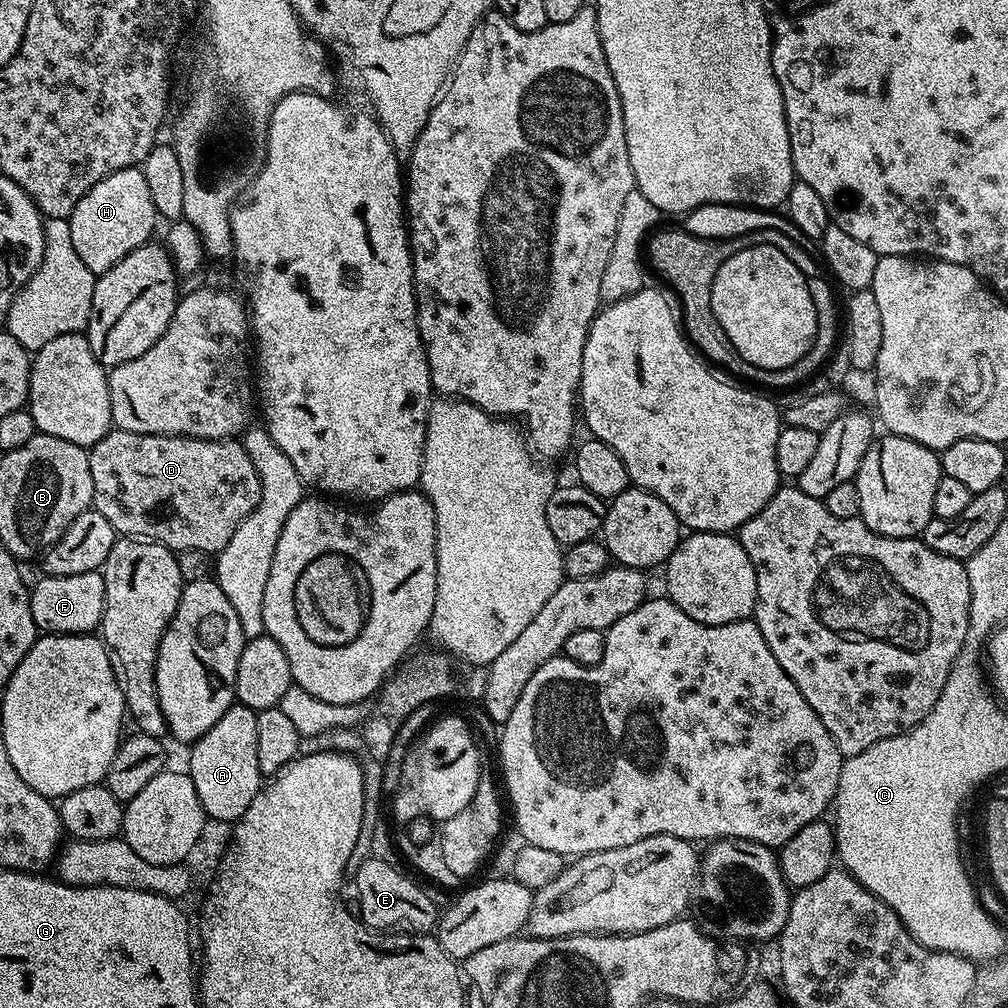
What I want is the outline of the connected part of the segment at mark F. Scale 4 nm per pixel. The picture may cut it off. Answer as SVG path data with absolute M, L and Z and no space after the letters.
M103 571L69 576L41 575L39 579L36 585L31 585L28 597L30 614L41 633L78 636L92 634L99 629L100 619L104 613Z

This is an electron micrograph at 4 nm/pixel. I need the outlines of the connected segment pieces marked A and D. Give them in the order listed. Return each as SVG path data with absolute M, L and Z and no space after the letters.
M234 702L226 710L226 714L222 714L222 718L218 718L218 722L214 722L214 726L210 726L210 730L206 730L206 734L202 734L202 738L198 738L191 745L192 753L188 756L186 771L188 777L194 782L194 790L198 790L198 802L202 802L205 817L212 819L213 816L216 820L235 822L240 819L242 814L246 814L246 806L250 806L250 802L254 802L254 798L261 790L262 777L258 766L258 718L256 713L257 709L247 708L245 704Z
M113 430L105 434L93 448L87 449L87 453L90 462L90 478L94 482L92 508L98 514L102 514L102 518L106 518L106 522L110 522L110 526L114 526L116 533L124 538L147 540L153 544L166 546L180 554L190 551L191 548L196 552L218 554L226 546L226 542L230 542L230 538L234 538L234 530L238 530L238 526L242 526L244 519L258 506L259 474L254 468L250 455L247 454L241 441L236 438L231 440L199 440L193 436L147 436L137 432Z

